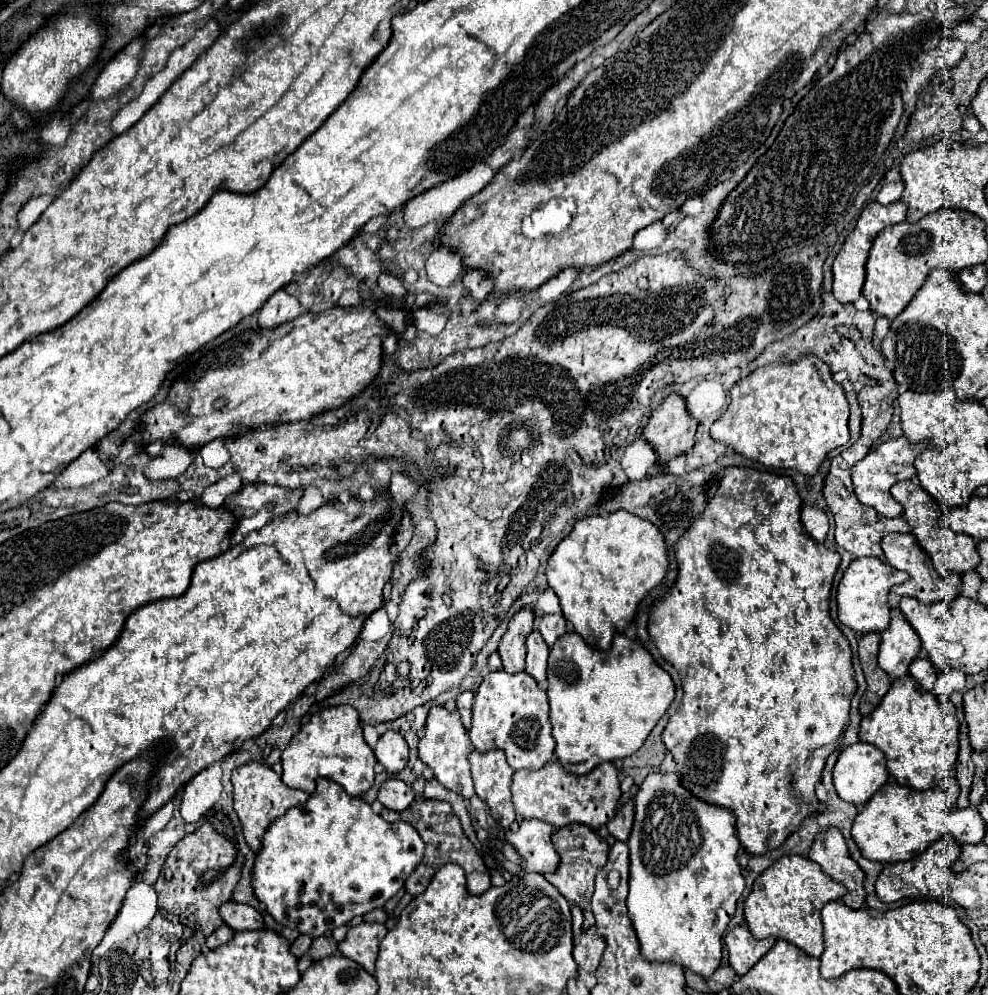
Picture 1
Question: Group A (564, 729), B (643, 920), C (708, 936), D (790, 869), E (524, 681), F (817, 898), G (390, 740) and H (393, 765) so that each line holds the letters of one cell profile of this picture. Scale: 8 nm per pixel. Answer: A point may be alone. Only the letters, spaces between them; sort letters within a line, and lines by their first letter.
A
B C
D F
E
G H

